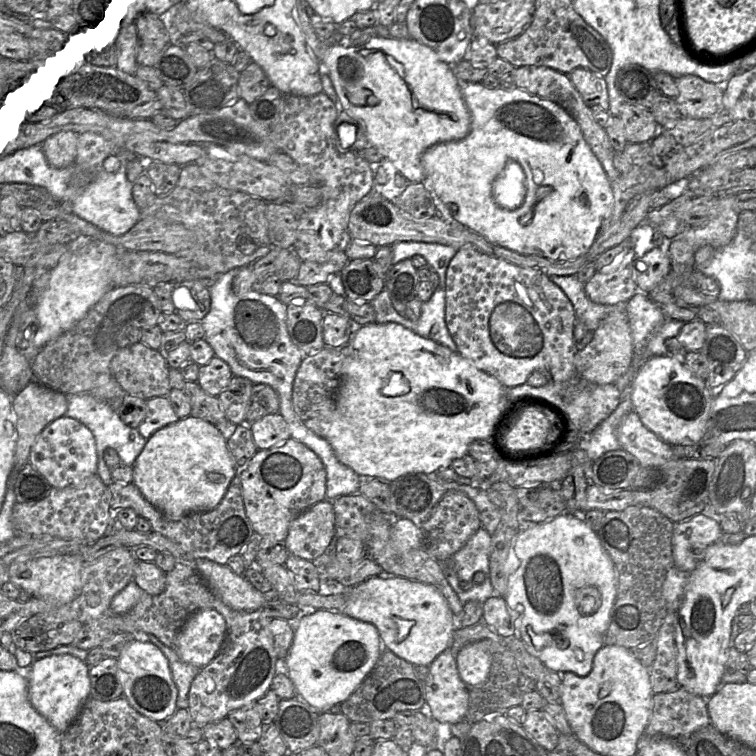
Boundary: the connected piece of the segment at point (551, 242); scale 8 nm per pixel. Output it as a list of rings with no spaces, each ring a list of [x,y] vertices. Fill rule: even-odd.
[[[461,83],[461,92],[471,115],[469,133],[466,137],[458,141],[437,143],[429,147],[422,154],[421,164],[425,174],[425,181],[422,183],[430,187],[432,194],[448,207],[452,217],[457,222],[479,233],[492,244],[499,245],[523,255],[544,257],[552,262],[573,261],[586,253],[597,238],[598,230],[603,221],[608,219],[612,213],[614,195],[611,182],[591,147],[584,139],[582,130],[577,121],[557,103],[535,96],[521,88],[513,90],[488,89],[483,86],[482,83]],[[510,160],[514,160],[522,166],[526,178],[526,196],[524,202],[515,210],[507,210],[500,207],[495,202],[492,193],[495,179],[500,175]]]

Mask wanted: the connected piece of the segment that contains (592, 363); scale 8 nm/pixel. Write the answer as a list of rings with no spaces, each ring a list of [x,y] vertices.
[[[626,303],[616,304],[617,308],[611,311],[594,330],[593,339],[574,357],[577,375],[592,385],[614,383],[629,368],[634,354],[632,334],[626,311]]]

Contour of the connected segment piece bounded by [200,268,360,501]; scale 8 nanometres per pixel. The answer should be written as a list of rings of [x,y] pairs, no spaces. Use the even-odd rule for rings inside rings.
[[[234,268],[219,275],[210,286],[210,310],[200,321],[204,328],[204,340],[213,348],[215,356],[224,360],[234,376],[249,379],[254,384],[272,386],[279,397],[279,413],[285,419],[291,438],[297,440],[321,459],[326,471],[326,499],[358,493],[360,476],[342,464],[336,457],[330,443],[316,435],[299,419],[293,408],[292,392],[296,372],[305,357],[291,340],[287,325],[286,305],[277,296],[262,293],[258,288],[236,295],[232,291],[234,277],[240,268]]]

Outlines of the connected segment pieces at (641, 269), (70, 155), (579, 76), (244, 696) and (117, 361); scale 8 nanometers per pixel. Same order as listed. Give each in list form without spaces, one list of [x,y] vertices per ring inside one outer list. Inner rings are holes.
[[[665,246],[655,247],[634,262],[634,280],[638,291],[649,293],[671,271],[671,259]]]
[[[61,130],[46,138],[40,146],[51,166],[63,168],[73,164],[77,140],[77,133],[69,130]]]
[[[577,68],[569,74],[569,78],[589,108],[600,107],[603,110],[609,110],[605,77],[584,68]]]
[[[264,611],[234,612],[223,645],[215,658],[205,667],[199,669],[196,666],[183,662],[174,647],[162,644],[154,635],[144,632],[135,632],[133,639],[142,642],[150,642],[157,646],[168,659],[173,681],[178,690],[177,708],[188,709],[194,726],[204,726],[226,718],[230,712],[247,704],[255,703],[269,689],[274,676],[281,670],[283,660],[279,660],[274,648],[273,636],[269,625],[273,618],[267,616]]]
[[[141,341],[119,348],[111,361],[111,374],[126,394],[148,400],[166,396],[171,390],[169,384],[169,366],[165,354],[148,347]]]

